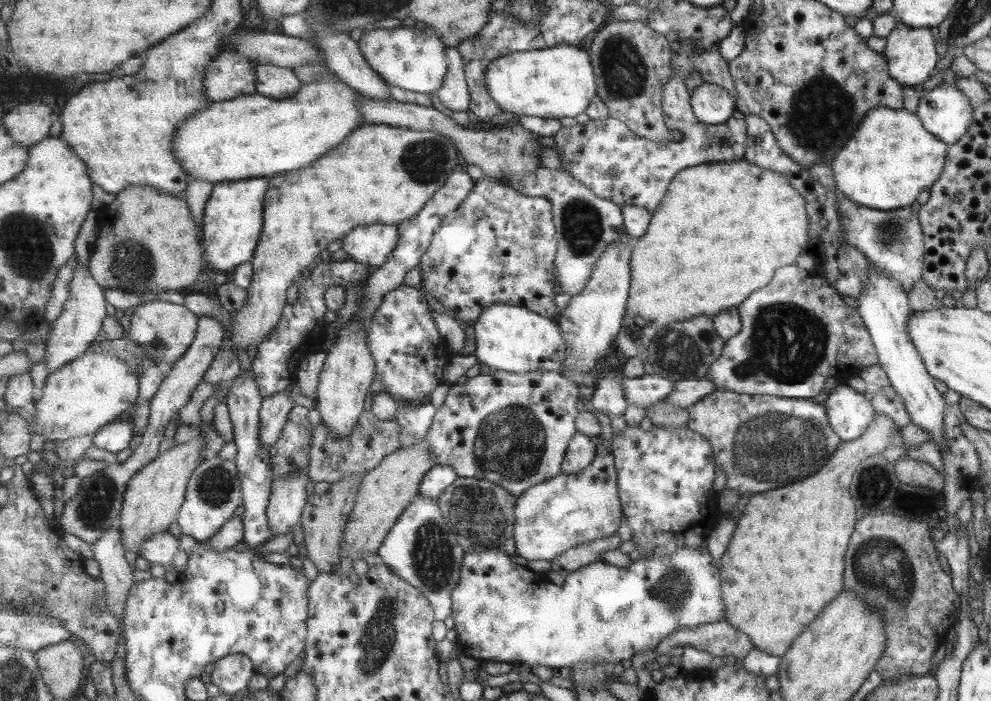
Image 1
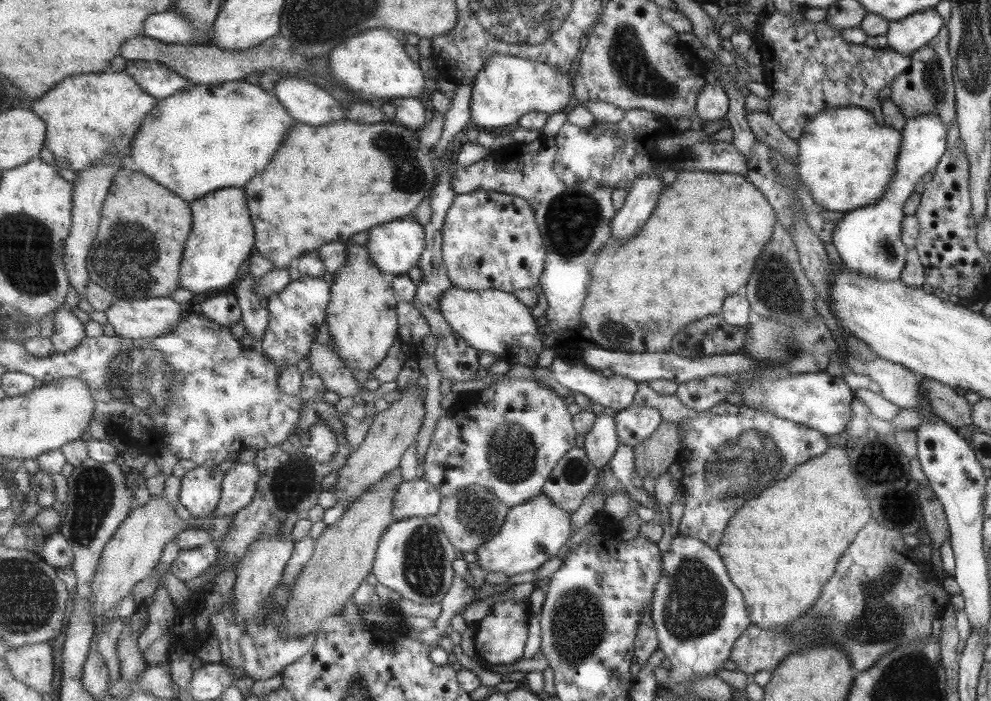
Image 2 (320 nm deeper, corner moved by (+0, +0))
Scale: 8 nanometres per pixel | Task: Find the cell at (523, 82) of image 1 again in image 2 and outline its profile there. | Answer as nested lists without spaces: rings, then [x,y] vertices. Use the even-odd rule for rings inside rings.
[[[509,54],[492,56],[474,82],[471,102],[472,123],[481,130],[503,128],[520,123],[525,114],[535,110],[547,112],[549,115],[562,112],[571,102],[571,94],[574,95],[575,92],[573,76],[573,72],[565,74],[536,60]]]

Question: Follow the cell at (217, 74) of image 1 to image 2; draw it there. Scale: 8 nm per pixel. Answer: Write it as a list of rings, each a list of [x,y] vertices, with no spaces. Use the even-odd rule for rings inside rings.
[[[128,61],[125,71],[136,80],[143,91],[157,99],[169,98],[194,83],[155,61]]]

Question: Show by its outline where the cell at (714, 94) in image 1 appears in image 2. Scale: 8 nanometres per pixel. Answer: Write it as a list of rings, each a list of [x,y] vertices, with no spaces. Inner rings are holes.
[[[706,82],[700,92],[697,114],[705,121],[725,120],[731,108],[731,101],[724,86]]]

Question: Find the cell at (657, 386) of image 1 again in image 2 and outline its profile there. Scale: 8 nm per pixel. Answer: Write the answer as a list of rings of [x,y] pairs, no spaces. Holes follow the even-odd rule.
[[[555,358],[553,366],[551,366],[551,368],[549,367],[549,370],[551,370],[551,374],[553,374],[553,379],[563,387],[569,389],[572,393],[580,392],[587,396],[591,401],[595,401],[608,409],[616,411],[633,406],[635,395],[639,390],[639,383],[627,376],[621,374],[613,374],[611,377],[601,376],[601,374],[589,370],[589,368],[573,366],[573,364],[565,362],[563,358]]]

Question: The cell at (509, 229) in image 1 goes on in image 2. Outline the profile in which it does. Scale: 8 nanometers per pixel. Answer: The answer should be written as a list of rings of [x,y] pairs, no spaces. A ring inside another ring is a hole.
[[[483,189],[457,195],[444,224],[443,252],[452,284],[474,291],[497,289],[510,293],[537,286],[548,253],[537,223],[533,207],[524,198]]]

